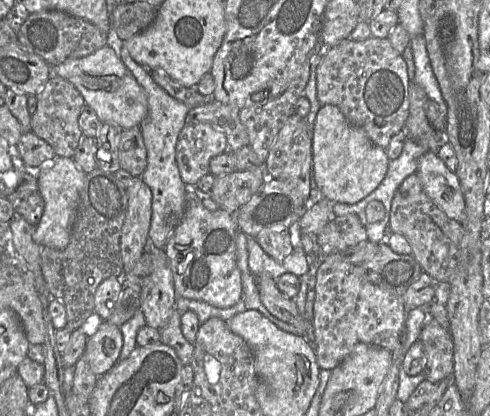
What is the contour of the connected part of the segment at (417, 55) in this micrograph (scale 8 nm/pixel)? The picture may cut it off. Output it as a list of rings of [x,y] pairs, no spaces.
[[[423,35],[411,38],[409,45],[414,60],[414,81],[424,89],[429,99],[438,105],[440,116],[446,119],[447,104],[434,75]]]

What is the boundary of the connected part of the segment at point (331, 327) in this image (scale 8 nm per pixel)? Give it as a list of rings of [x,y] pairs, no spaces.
[[[338,252],[323,255],[316,274],[314,332],[320,369],[332,371],[361,343],[390,352],[401,344],[407,319],[401,297],[362,279],[361,265],[345,261]]]

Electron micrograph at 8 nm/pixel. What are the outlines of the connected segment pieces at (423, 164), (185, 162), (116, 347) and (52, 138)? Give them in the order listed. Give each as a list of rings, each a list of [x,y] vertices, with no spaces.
[[[428,151],[418,161],[417,172],[424,192],[449,218],[462,224],[467,217],[460,181],[436,152]]]
[[[205,123],[185,124],[176,145],[176,161],[186,186],[193,186],[210,173],[213,157],[225,153],[226,136]]]
[[[102,322],[96,333],[87,337],[82,355],[92,372],[99,378],[111,370],[119,361],[123,346],[123,335],[118,326]]]
[[[52,75],[36,99],[37,110],[31,116],[31,132],[47,142],[57,157],[73,158],[83,137],[79,116],[86,104],[81,93],[70,82]]]

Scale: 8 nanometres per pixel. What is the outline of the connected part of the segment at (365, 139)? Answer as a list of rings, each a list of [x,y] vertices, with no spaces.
[[[337,106],[320,107],[314,125],[312,165],[317,187],[324,198],[335,203],[356,204],[380,185],[389,161],[386,150],[373,144],[366,132],[348,121]]]

